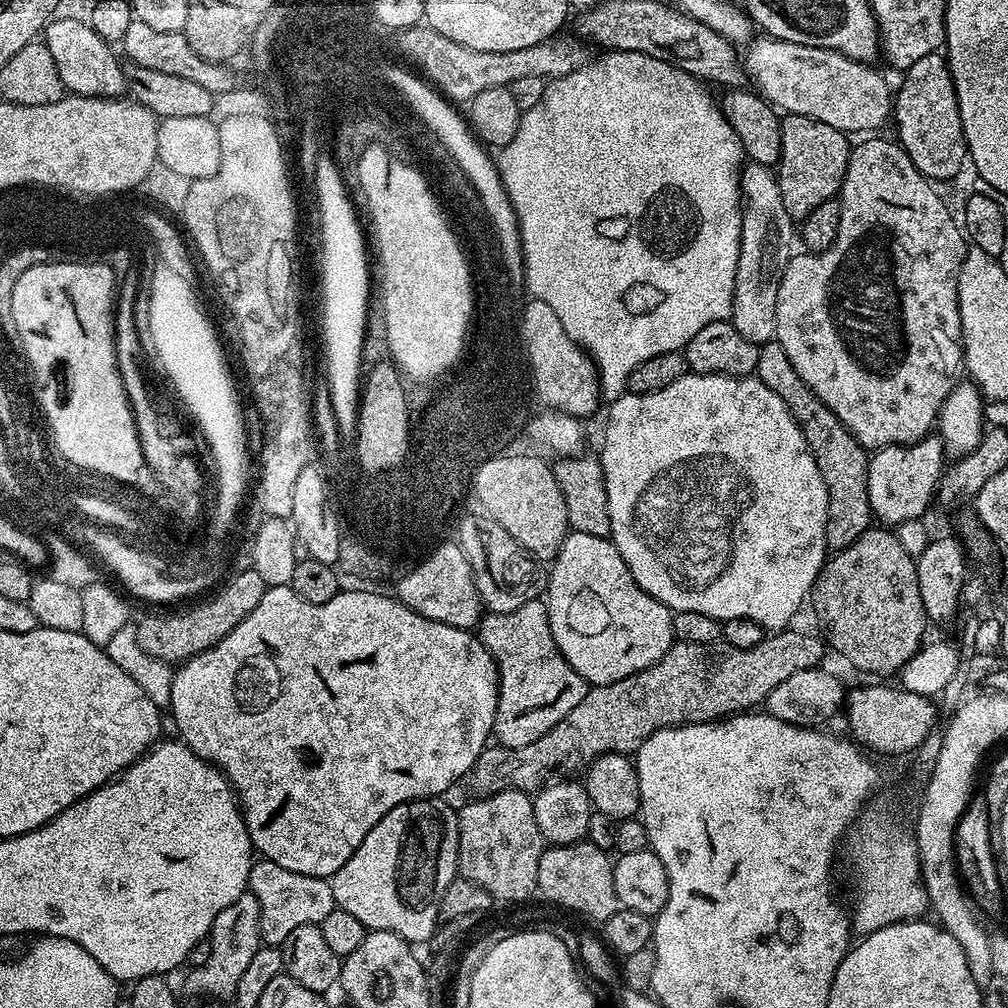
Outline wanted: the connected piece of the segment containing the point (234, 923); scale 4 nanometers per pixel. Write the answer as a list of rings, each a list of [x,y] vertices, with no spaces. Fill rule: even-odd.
[[[245,890],[218,918],[214,918],[214,926],[208,932],[207,938],[210,946],[210,958],[202,966],[192,968],[189,976],[184,980],[184,988],[192,996],[213,996],[216,1000],[235,997],[238,990],[238,981],[246,971],[250,958],[258,954],[262,946],[260,939],[260,906],[259,902]]]

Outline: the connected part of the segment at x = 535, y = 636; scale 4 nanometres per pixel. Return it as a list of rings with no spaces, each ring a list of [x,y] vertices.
[[[543,599],[526,602],[526,606],[518,606],[518,610],[488,612],[481,615],[478,635],[486,650],[490,650],[496,663],[496,671],[500,673],[498,706],[492,730],[495,739],[500,739],[497,741],[503,747],[517,748],[530,746],[530,742],[538,742],[542,734],[546,734],[555,724],[562,722],[562,718],[566,718],[566,714],[570,714],[570,710],[574,710],[574,706],[578,706],[578,702],[584,700],[590,686],[558,650],[554,634],[548,625],[548,605]]]

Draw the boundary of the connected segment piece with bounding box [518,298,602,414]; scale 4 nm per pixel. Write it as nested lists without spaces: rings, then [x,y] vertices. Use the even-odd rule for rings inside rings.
[[[535,298],[529,301],[524,312],[519,313],[518,319],[525,323],[525,336],[531,349],[533,364],[536,365],[536,378],[544,400],[569,414],[587,414],[594,406],[600,408],[600,373],[596,363],[580,345],[573,342],[570,334],[566,334],[558,314],[554,314],[554,310],[546,306],[546,302]]]

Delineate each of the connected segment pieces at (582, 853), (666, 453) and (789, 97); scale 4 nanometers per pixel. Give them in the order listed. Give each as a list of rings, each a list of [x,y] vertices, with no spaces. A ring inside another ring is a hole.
[[[587,838],[577,844],[558,844],[545,847],[538,862],[536,886],[539,895],[544,895],[552,904],[560,908],[569,908],[580,916],[589,916],[592,920],[603,922],[614,914],[621,902],[614,890],[613,861],[608,860],[609,853],[594,846]]]
[[[689,374],[670,382],[666,390],[654,394],[625,394],[611,401],[608,425],[602,428],[602,443],[598,459],[606,482],[606,502],[610,506],[610,537],[612,544],[622,554],[634,582],[646,590],[658,602],[671,608],[673,613],[694,610],[694,614],[710,614],[718,621],[734,618],[750,618],[765,630],[784,630],[796,616],[800,607],[805,607],[814,582],[818,578],[826,559],[826,518],[828,517],[828,495],[826,482],[818,470],[814,454],[794,422],[786,402],[770,390],[762,381],[752,376],[698,376]]]
[[[769,36],[760,39],[762,40],[755,39],[747,47],[748,52],[744,54],[745,73],[750,80],[755,80],[757,84],[755,87],[759,93],[779,111],[789,115],[814,118],[845,134],[874,130],[885,122],[887,116],[889,119],[894,104],[892,88],[891,86],[889,88],[881,74],[872,68],[873,65],[825,48],[788,43]]]

